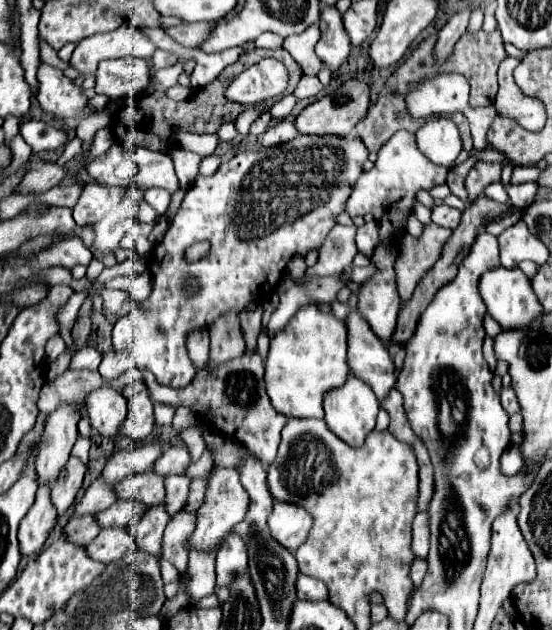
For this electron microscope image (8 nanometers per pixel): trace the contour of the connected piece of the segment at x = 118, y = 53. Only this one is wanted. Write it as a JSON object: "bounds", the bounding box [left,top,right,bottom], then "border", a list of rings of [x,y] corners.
{"bounds":[69,25,157,75],"border":[[[121,25],[111,33],[97,33],[79,41],[69,63],[81,75],[89,75],[95,73],[99,61],[103,59],[121,59],[131,55],[151,59],[155,49],[157,47],[143,35],[141,29]]]}

